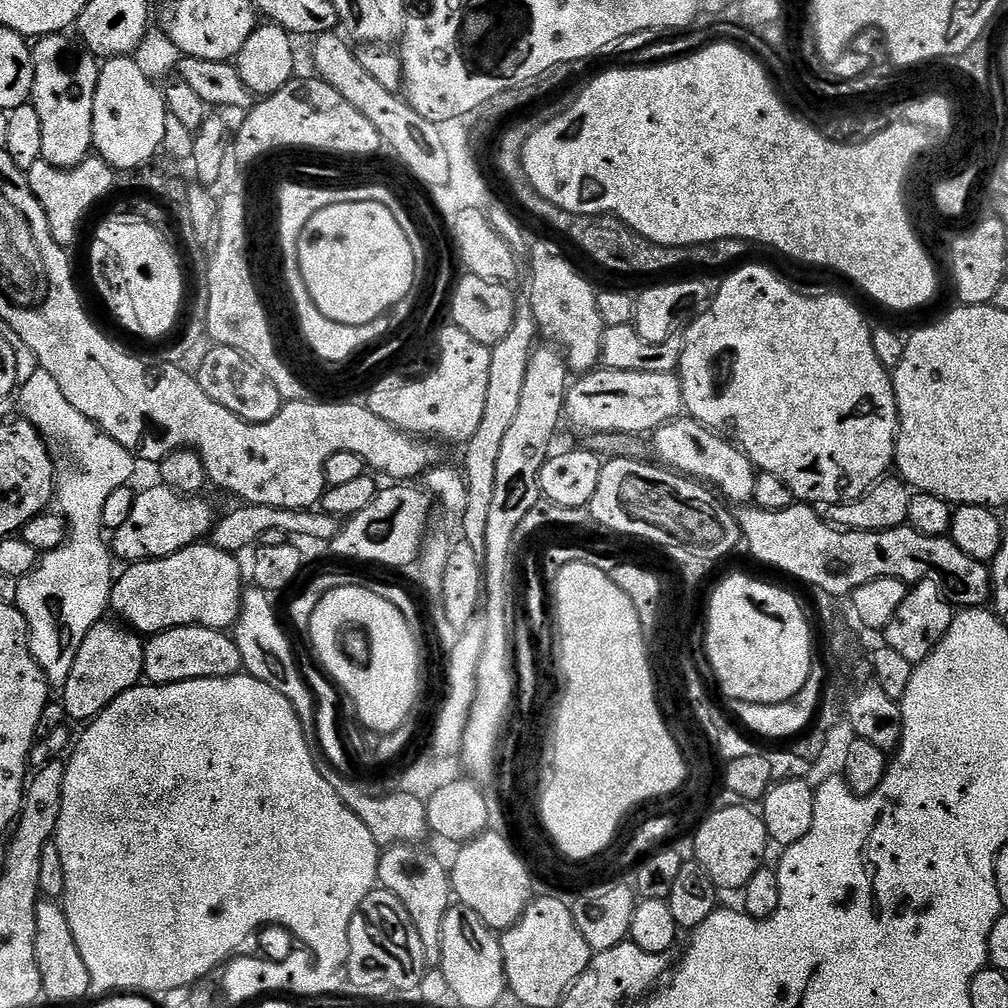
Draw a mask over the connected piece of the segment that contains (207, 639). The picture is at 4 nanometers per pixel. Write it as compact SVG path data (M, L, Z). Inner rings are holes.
M171 628L157 632L144 646L144 676L149 684L177 684L183 680L213 680L241 671L242 654L227 631L214 628Z

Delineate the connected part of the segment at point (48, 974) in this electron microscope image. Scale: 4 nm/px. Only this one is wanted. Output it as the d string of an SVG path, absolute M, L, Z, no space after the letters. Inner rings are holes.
M41 898L36 904L36 961L40 967L40 987L45 997L52 1000L80 1000L92 992L90 970L78 954L78 942L70 934L70 922L64 913L63 903Z

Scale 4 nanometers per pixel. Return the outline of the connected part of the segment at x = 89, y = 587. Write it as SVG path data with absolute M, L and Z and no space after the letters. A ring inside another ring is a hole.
M37 367L35 371L36 372L30 373L29 376L27 373L27 375L23 377L22 383L19 385L18 397L20 396L20 408L18 404L18 412L23 419L29 420L31 424L40 431L40 435L48 441L49 445L51 445L59 455L61 452L62 455L68 456L68 461L59 467L58 487L54 497L55 503L57 505L60 503L60 505L58 505L59 511L62 513L64 519L68 521L68 539L64 541L62 546L58 546L58 550L43 553L43 555L39 557L35 570L30 574L26 574L19 580L15 585L16 597L14 597L14 603L16 609L26 618L26 622L28 623L28 645L32 651L32 657L36 659L40 669L44 671L44 677L47 678L49 685L63 686L67 679L70 678L70 672L74 667L74 660L78 657L78 650L82 650L82 642L86 642L86 634L90 634L92 627L105 619L104 611L107 613L112 603L112 585L114 583L112 560L114 561L114 556L110 551L109 545L107 548L107 546L104 545L103 538L100 537L100 532L102 533L102 529L104 528L104 507L106 506L106 501L110 499L110 494L114 494L114 490L129 487L129 485L133 483L131 481L132 475L136 472L138 460L137 457L126 450L126 446L114 442L114 438L110 438L110 434L106 434L90 418L86 418L86 414L81 414L80 411L68 401L66 394L62 394L62 390L58 386L58 381L56 381L49 372L42 367Z

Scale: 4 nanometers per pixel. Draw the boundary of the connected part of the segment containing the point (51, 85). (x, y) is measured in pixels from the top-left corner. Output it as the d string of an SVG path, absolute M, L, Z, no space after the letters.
M55 32L53 36L41 36L32 48L34 86L30 102L38 110L38 118L42 121L42 158L55 168L76 168L93 151L94 94L98 90L102 64L79 39L71 40L70 37L71 35L63 32Z

